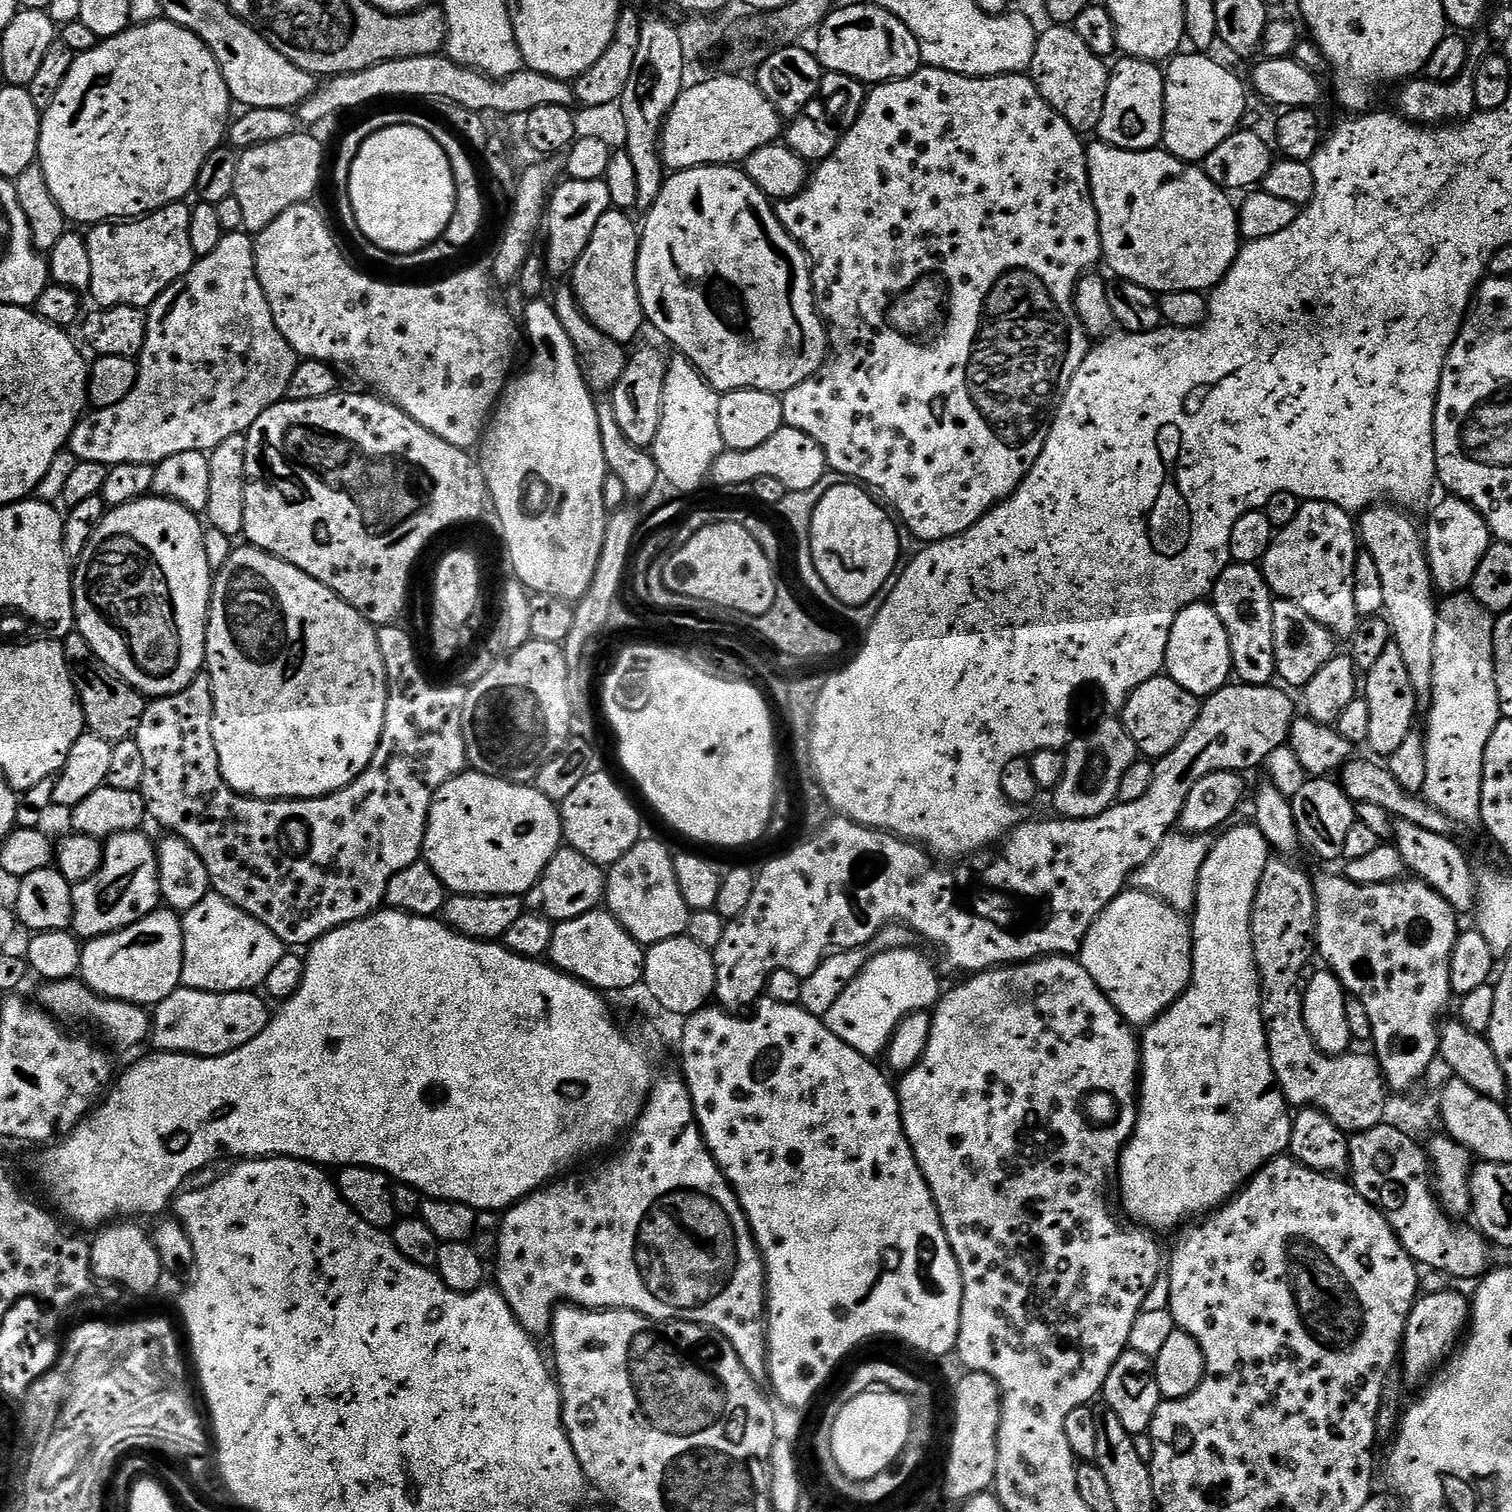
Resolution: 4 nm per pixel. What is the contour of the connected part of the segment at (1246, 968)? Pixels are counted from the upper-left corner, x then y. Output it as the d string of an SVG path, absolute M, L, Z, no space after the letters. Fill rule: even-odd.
M1255 823L1240 824L1237 828L1229 827L1224 837L1213 843L1208 851L1206 862L1198 874L1196 890L1196 907L1190 916L1192 930L1192 977L1188 988L1179 996L1154 1023L1143 1029L1140 1046L1140 1070L1138 1073L1138 1107L1136 1109L1136 1129L1124 1145L1118 1161L1120 1172L1120 1204L1129 1216L1129 1221L1157 1233L1168 1232L1171 1228L1179 1229L1191 1216L1195 1218L1211 1214L1221 1206L1229 1203L1232 1197L1260 1172L1271 1160L1288 1152L1288 1143L1292 1133L1293 1113L1276 1083L1276 1075L1268 1053L1268 1030L1260 1009L1260 970L1254 958L1252 945L1252 907L1258 894L1258 882L1262 870L1266 870L1270 859L1270 849L1266 838L1256 829Z

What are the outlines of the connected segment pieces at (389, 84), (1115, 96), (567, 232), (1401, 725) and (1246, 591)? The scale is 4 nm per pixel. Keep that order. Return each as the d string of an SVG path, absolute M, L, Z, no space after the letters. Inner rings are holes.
M447 55L419 56L418 58L402 58L391 60L385 64L376 64L361 72L350 72L346 76L333 76L321 83L309 100L300 105L298 120L301 125L320 124L327 116L340 112L343 108L360 108L371 100L380 100L383 96L440 96L444 100L454 102L458 106L466 106L466 110L474 110L481 114L497 112L500 116L523 117L530 110L538 110L538 106L566 106L572 108L576 104L576 89L569 81L559 80L546 74L538 74L531 70L521 70L501 80L494 80L473 68L463 68L460 64L448 59Z
M1124 56L1111 65L1108 73L1106 102L1102 106L1102 122L1098 129L1101 141L1127 152L1151 152L1161 147L1164 138L1164 72L1159 63Z
M564 178L553 187L542 225L543 231L548 231L546 268L551 275L553 272L556 276L567 277L571 273L590 242L590 234L594 234L594 226L598 226L598 218L602 218L602 214L606 214L612 207L605 179L582 182Z
M1390 642L1386 650L1382 650L1378 663L1363 677L1362 698L1370 706L1370 738L1367 747L1373 748L1377 757L1387 758L1394 754L1407 735L1414 732L1412 723L1418 711L1414 686L1410 686L1410 674L1402 663L1402 654L1396 644Z
M1229 564L1212 587L1210 603L1218 618L1222 618L1222 626L1226 626L1232 671L1241 684L1271 685L1276 676L1273 599L1272 591L1264 581L1263 571L1254 564Z

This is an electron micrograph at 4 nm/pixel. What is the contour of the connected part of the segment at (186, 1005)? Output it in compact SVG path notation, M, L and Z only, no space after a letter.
M183 986L155 1005L150 1016L150 1044L158 1052L185 1052L187 1056L221 1056L258 1038L270 1019L265 997L250 992L203 992Z

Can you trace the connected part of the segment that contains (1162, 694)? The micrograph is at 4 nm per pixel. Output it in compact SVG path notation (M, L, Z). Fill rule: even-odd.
M1161 674L1150 678L1150 682L1142 682L1142 686L1132 691L1122 709L1122 723L1141 757L1159 758L1170 754L1170 750L1186 738L1190 726L1194 726L1198 718L1201 703L1201 697L1190 694L1190 690L1182 690L1178 682Z

